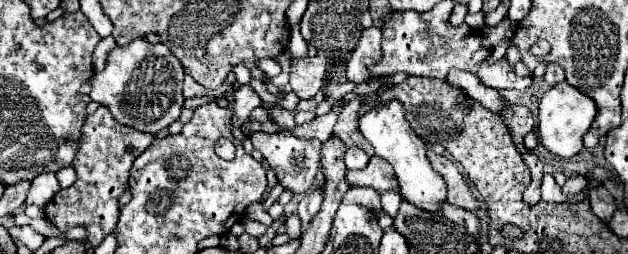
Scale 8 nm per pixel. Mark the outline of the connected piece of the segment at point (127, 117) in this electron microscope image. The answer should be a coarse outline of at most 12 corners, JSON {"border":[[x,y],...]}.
{"border":[[164,43],[116,47],[92,101],[154,135],[182,113],[184,67]]}

